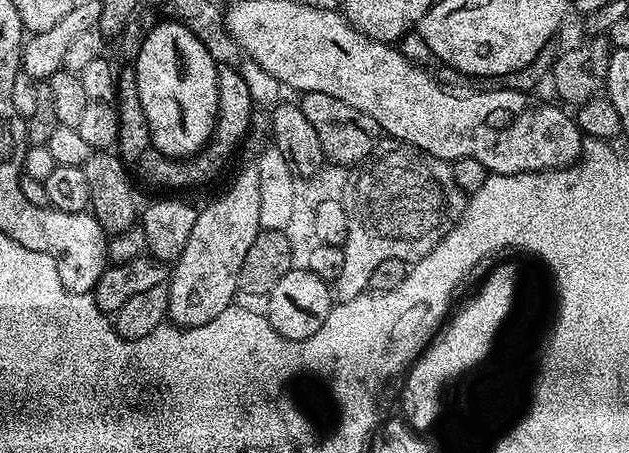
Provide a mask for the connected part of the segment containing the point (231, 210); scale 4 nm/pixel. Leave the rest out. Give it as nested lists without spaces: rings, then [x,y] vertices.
[[[257,167],[242,168],[234,176],[234,181],[223,190],[205,209],[199,211],[196,226],[192,226],[192,234],[180,258],[173,261],[168,278],[169,319],[181,328],[204,325],[212,322],[227,308],[233,305],[235,294],[238,294],[240,266],[244,266],[244,258],[248,254],[252,242],[256,242],[259,232],[263,231],[260,222],[260,174]]]

